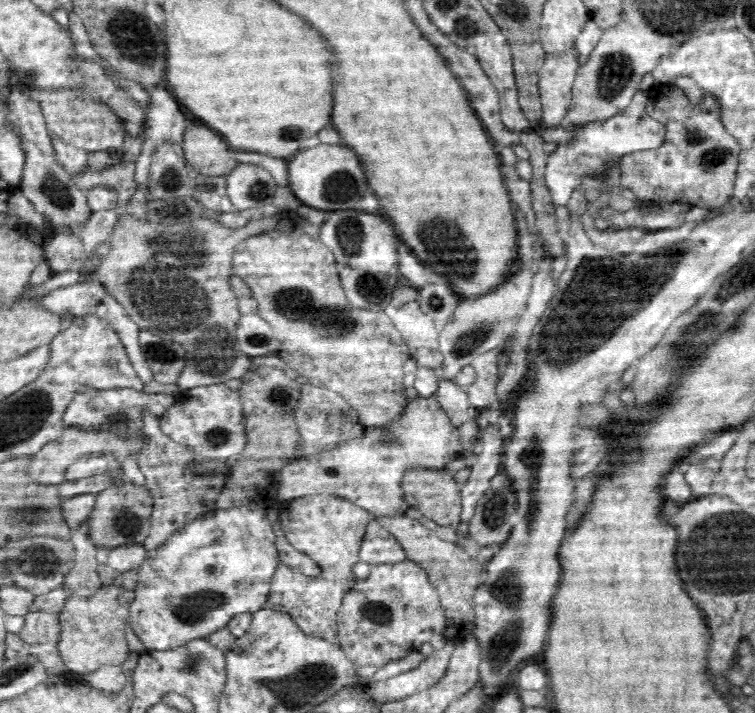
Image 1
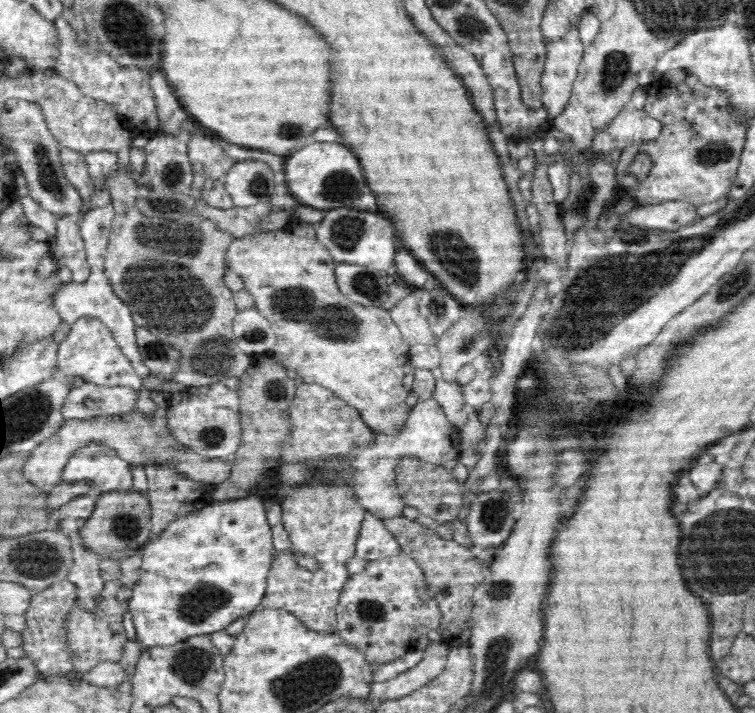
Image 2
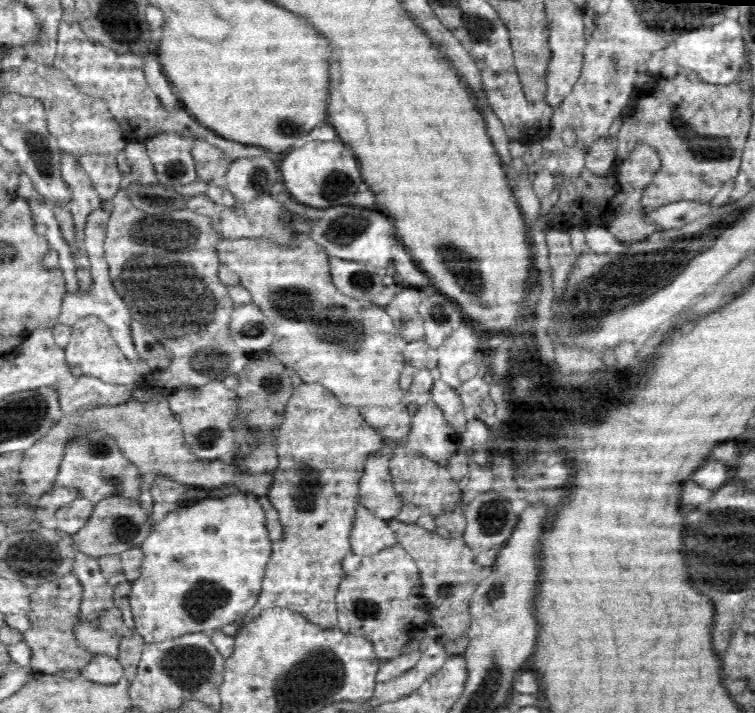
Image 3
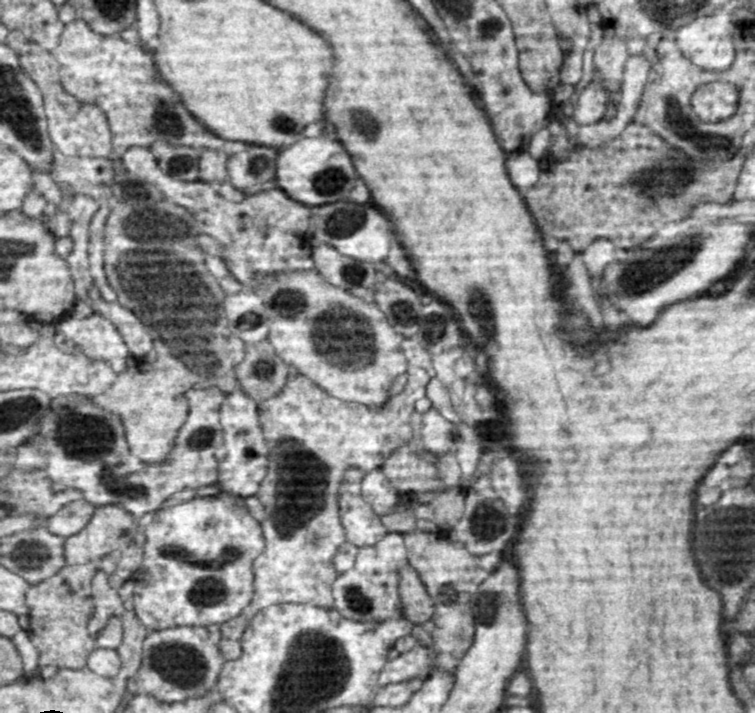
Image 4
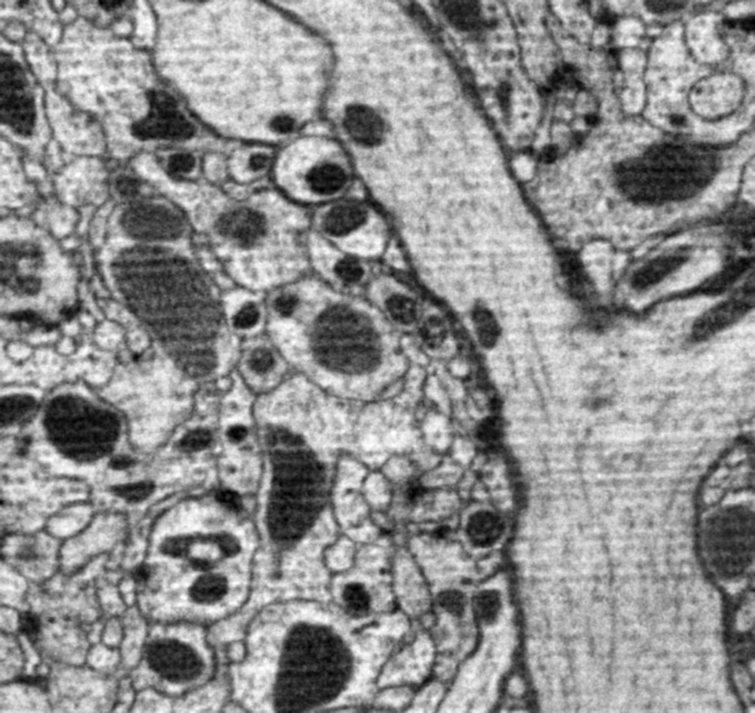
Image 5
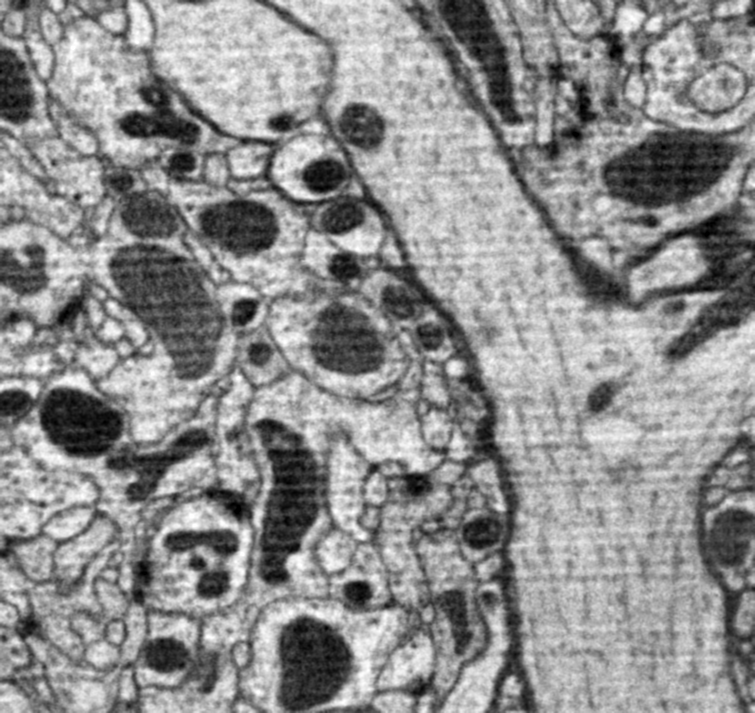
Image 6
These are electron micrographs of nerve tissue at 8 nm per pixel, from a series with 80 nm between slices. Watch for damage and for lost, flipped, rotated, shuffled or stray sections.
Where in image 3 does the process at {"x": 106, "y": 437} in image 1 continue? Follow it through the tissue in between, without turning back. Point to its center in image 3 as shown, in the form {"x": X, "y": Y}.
{"x": 166, "y": 267}

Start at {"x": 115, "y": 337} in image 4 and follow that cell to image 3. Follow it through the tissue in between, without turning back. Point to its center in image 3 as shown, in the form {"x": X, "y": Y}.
{"x": 91, "y": 348}

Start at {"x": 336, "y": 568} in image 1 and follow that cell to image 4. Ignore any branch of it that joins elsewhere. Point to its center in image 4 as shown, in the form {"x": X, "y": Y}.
{"x": 312, "y": 438}

